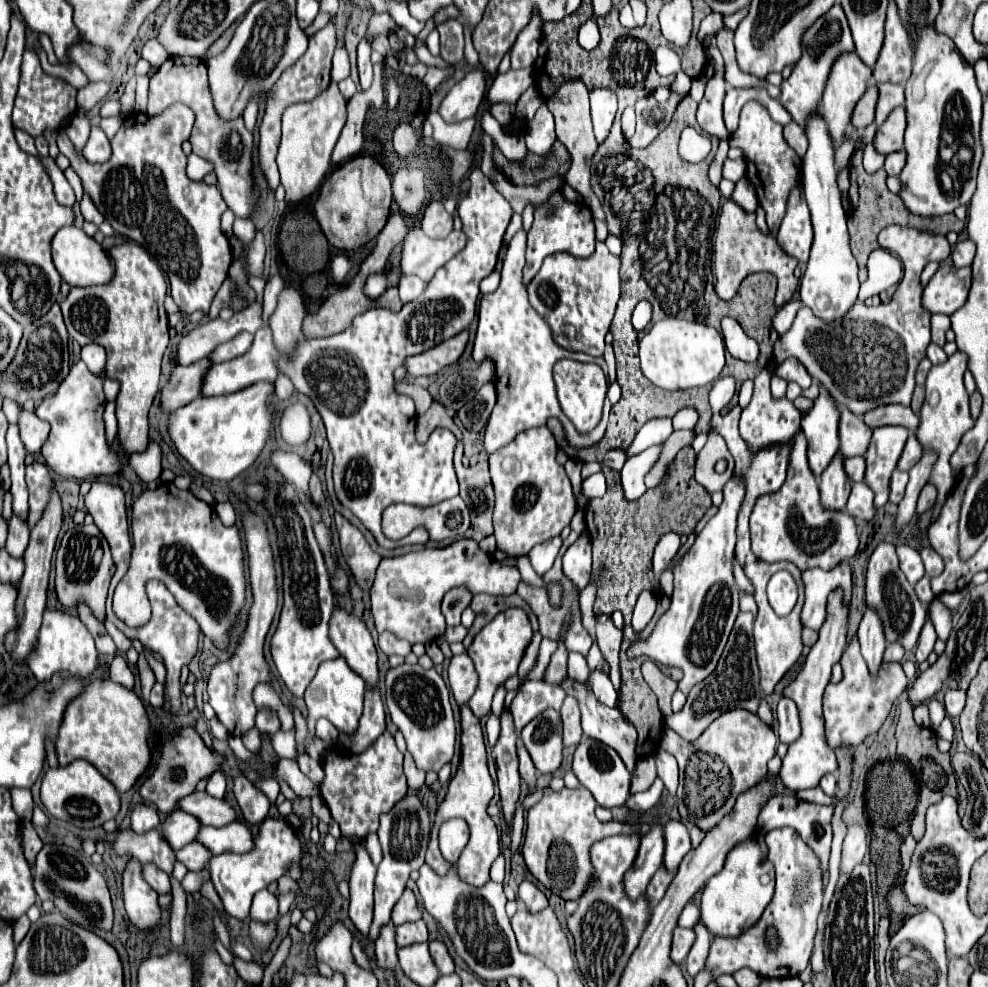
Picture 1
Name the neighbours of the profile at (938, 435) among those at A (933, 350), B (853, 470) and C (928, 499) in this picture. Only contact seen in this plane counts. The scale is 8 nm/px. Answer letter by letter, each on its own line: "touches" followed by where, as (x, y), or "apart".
A: touches (941, 363)
B: apart
C: touches (937, 491)

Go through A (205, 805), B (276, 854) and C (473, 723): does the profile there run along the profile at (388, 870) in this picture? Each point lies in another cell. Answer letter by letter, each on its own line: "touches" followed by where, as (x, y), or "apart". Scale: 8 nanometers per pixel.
A: apart
B: apart
C: touches (429, 841)

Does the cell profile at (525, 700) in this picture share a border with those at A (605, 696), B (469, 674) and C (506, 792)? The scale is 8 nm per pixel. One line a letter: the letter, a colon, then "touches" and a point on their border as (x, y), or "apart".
A: apart
B: apart
C: touches (513, 722)

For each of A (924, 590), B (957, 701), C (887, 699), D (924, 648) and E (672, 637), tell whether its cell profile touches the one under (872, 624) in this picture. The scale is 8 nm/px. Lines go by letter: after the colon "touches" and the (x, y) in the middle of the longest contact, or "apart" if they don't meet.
A: apart
B: apart
C: touches (865, 661)
D: apart
E: apart

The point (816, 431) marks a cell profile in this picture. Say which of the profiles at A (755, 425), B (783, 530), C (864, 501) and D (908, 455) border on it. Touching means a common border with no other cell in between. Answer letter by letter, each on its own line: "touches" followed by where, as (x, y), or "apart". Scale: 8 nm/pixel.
A: touches (800, 420)
B: touches (807, 456)
C: apart
D: apart

